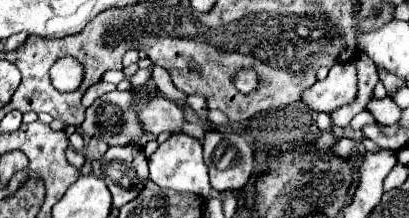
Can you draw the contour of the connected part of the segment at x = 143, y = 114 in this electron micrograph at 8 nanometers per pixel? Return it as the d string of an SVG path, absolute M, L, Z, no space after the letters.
M160 94L152 96L148 102L140 102L140 120L146 132L152 132L156 136L160 132L178 134L188 122L184 108Z

